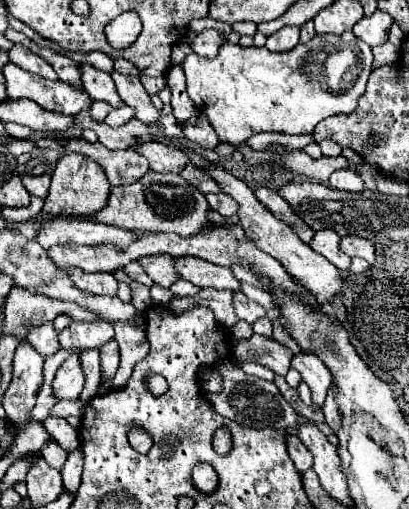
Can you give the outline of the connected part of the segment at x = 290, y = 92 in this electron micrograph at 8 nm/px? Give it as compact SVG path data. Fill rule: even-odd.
M347 31L341 37L315 35L309 43L299 43L287 53L271 53L267 47L243 47L225 41L213 59L189 53L183 61L183 71L191 101L207 115L223 143L237 145L261 131L311 133L325 117L351 113L361 93L365 93L371 63L371 47ZM337 43L347 47L347 71L343 77L333 77L333 53L339 53Z

